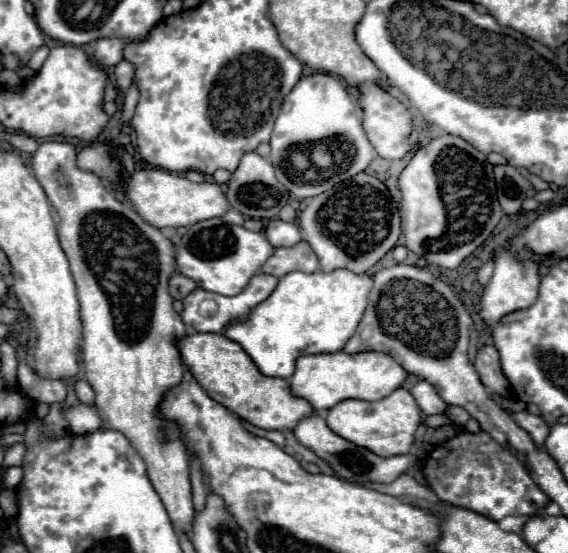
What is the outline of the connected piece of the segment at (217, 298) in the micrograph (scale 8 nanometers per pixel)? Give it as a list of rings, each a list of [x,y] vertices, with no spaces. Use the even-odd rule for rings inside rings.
[[[254,275],[254,279],[250,279],[248,287],[238,293],[238,295],[232,295],[232,297],[226,297],[226,295],[218,295],[218,293],[212,293],[212,291],[206,291],[206,289],[200,289],[196,287],[186,299],[184,299],[184,311],[182,311],[182,321],[186,325],[192,325],[196,331],[212,331],[212,333],[222,333],[226,325],[230,325],[232,321],[240,321],[244,319],[260,301],[264,301],[276,287],[278,283],[278,277],[274,275]]]

